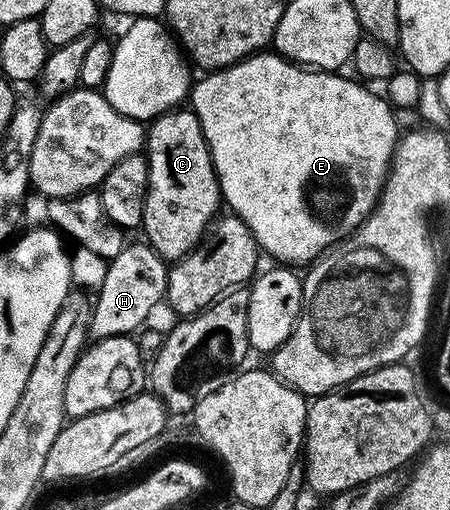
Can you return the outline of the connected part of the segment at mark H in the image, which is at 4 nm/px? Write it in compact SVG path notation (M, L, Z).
M147 242L125 245L108 263L105 280L95 294L88 325L91 338L98 340L139 332L145 326L143 323L151 317L152 310L165 298L169 270L169 264Z

